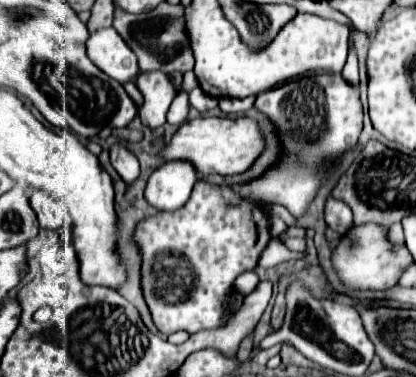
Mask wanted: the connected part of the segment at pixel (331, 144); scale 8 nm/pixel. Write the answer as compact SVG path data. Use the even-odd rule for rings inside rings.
M340 74L296 78L284 86L260 94L254 106L278 128L276 132L280 140L280 158L262 176L244 184L220 186L208 180L198 180L184 208L176 212L158 212L156 216L150 216L136 226L136 244L142 250L144 296L154 324L166 336L178 330L194 334L222 326L222 318L226 314L226 298L232 294L236 278L248 268L256 268L260 254L270 242L270 214L266 206L282 204L296 218L306 216L312 200L322 188L322 182L338 170L340 158L356 146L362 132L362 104L358 90L344 82Z

